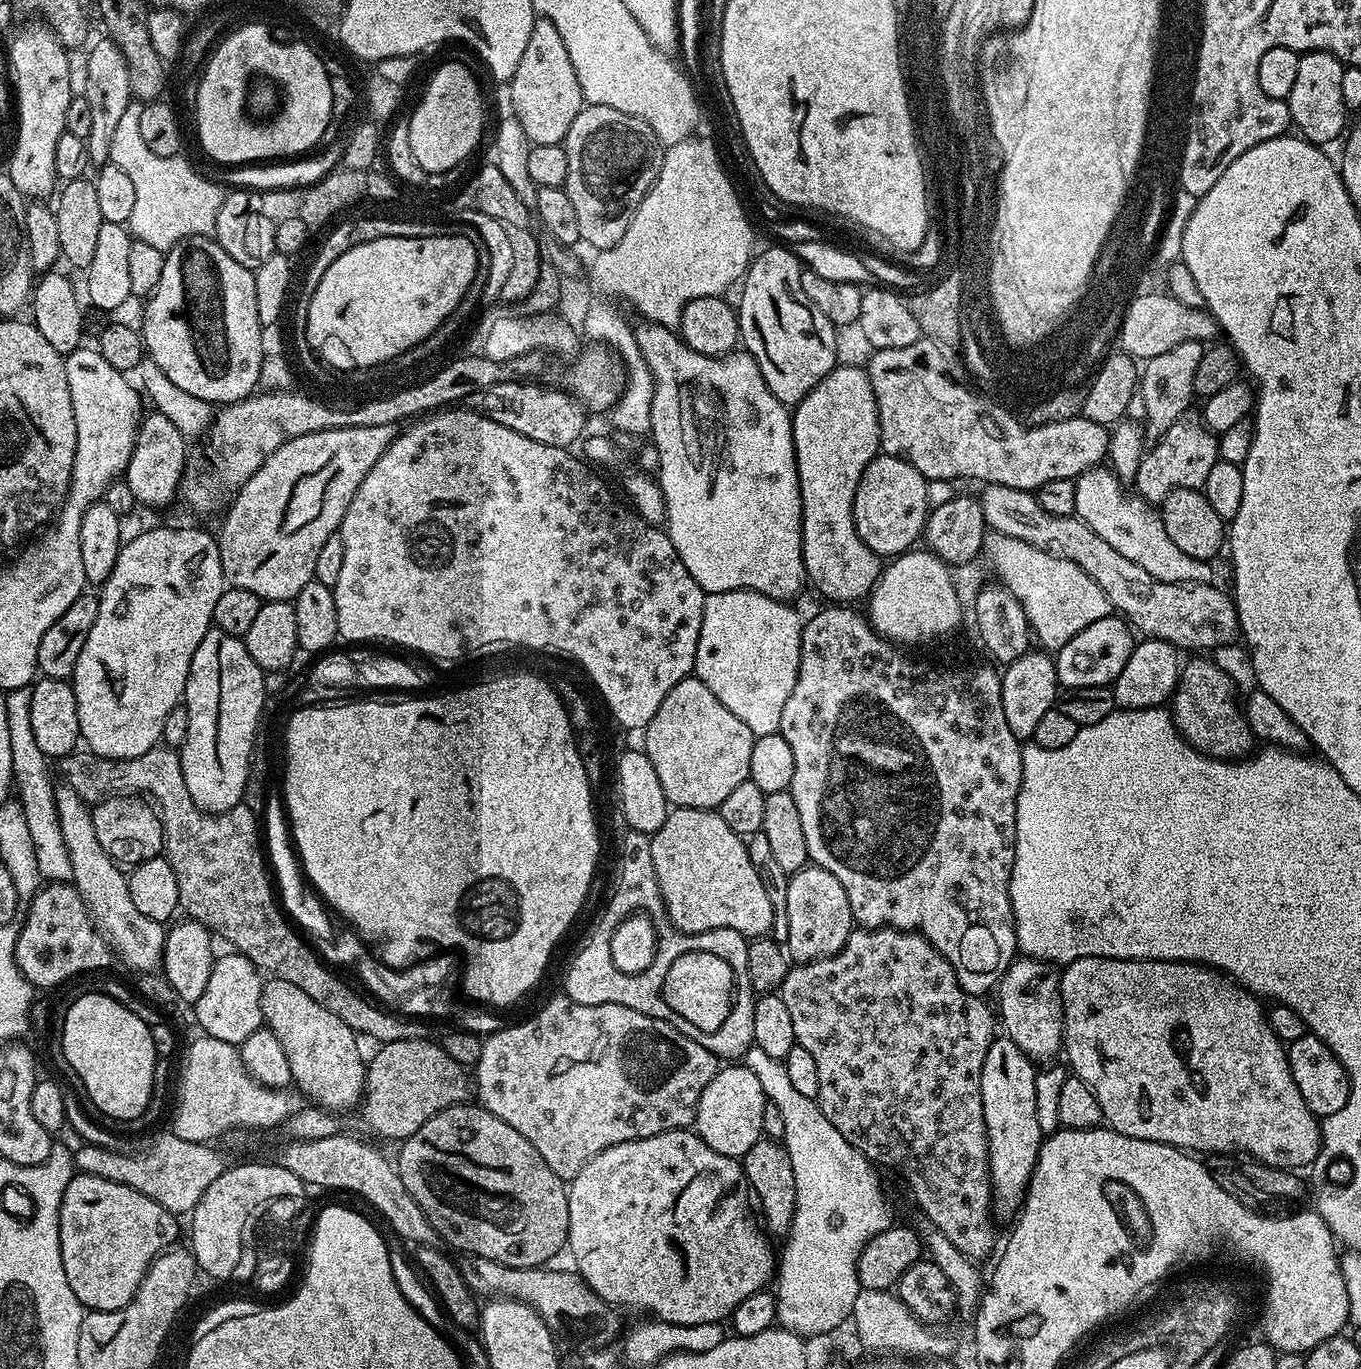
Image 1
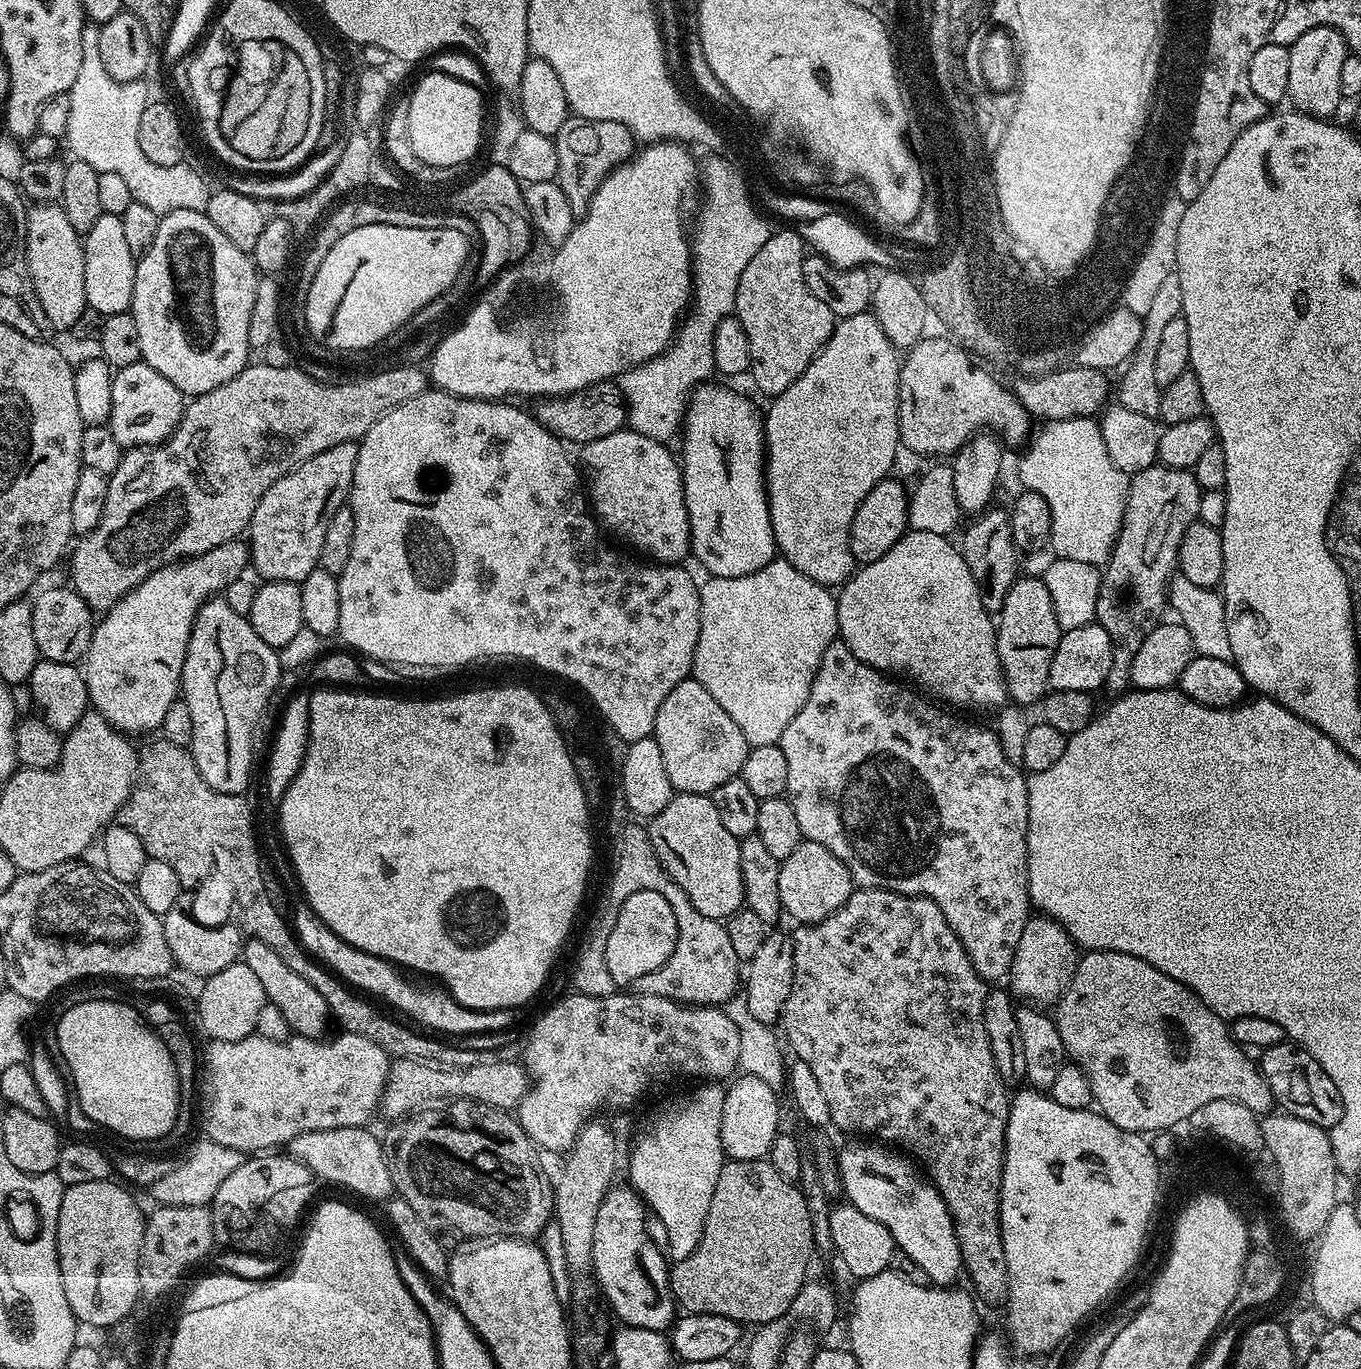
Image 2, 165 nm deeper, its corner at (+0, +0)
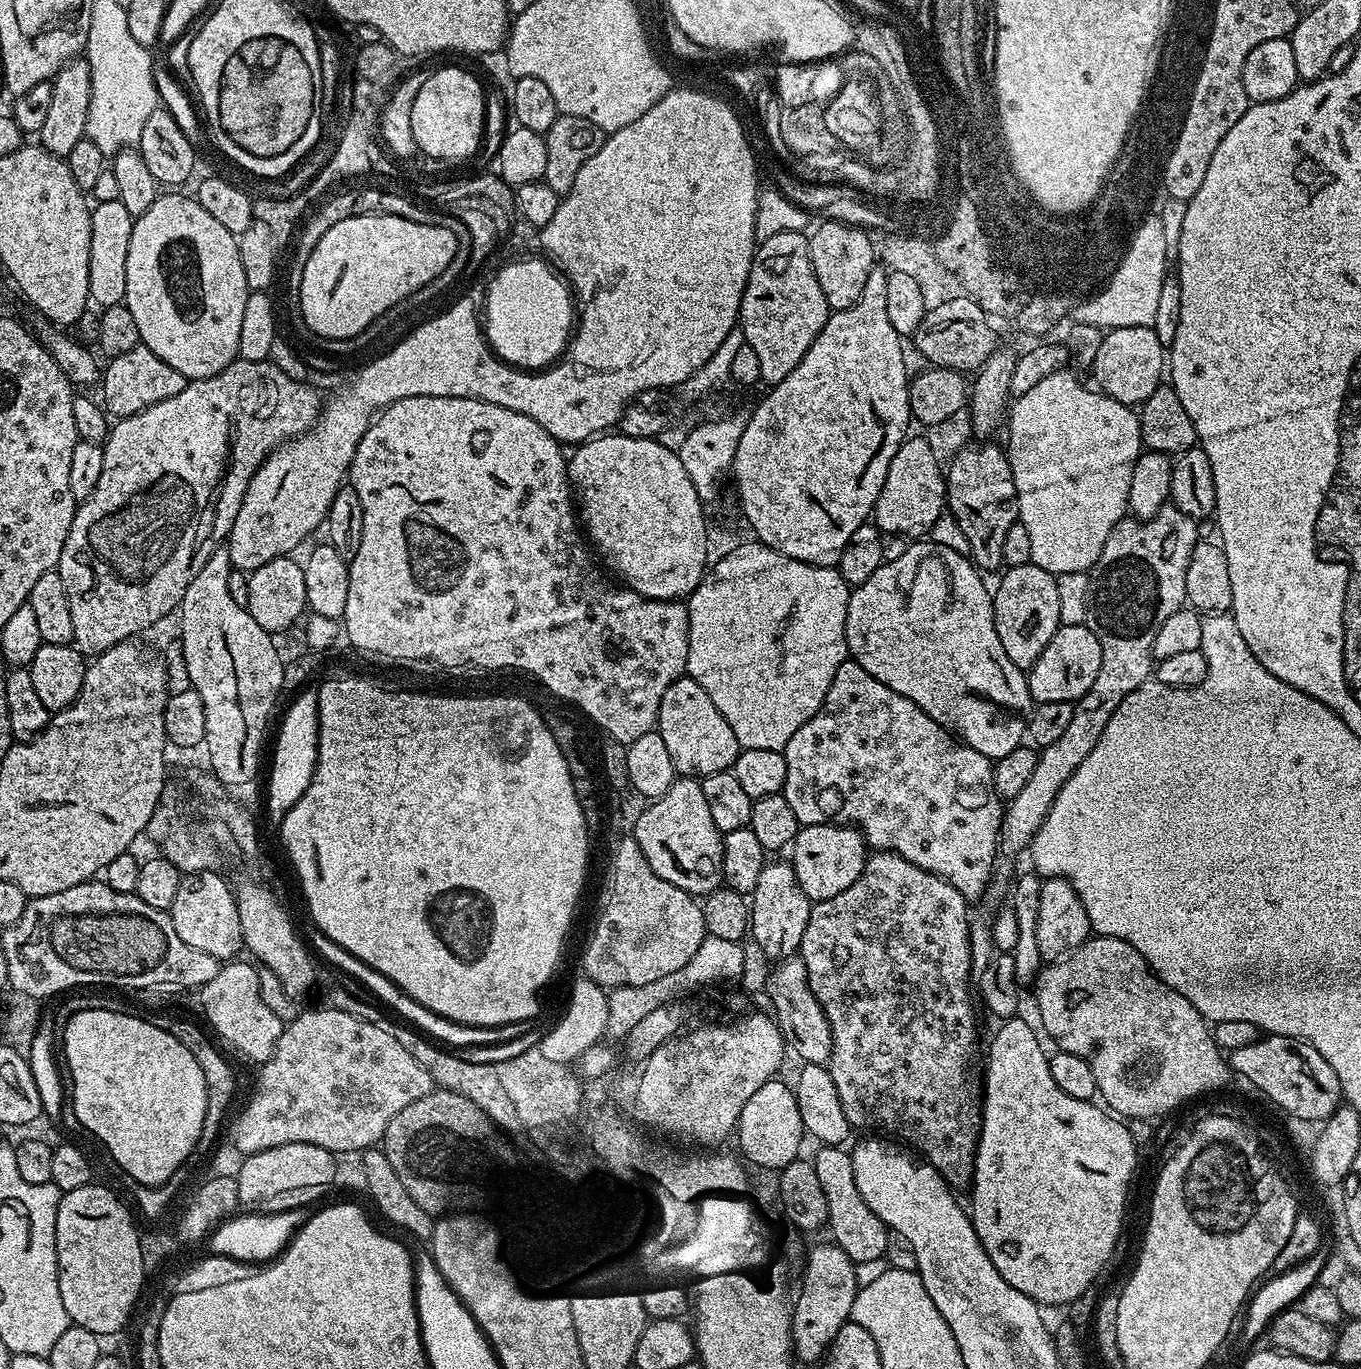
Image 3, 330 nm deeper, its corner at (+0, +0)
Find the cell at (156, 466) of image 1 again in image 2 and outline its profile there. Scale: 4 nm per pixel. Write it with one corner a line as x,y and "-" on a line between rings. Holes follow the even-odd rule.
146,363
131,364
119,369
112,378
112,401
107,426
121,449
151,448
164,443
175,432
184,417
186,397
183,392
162,378
154,366

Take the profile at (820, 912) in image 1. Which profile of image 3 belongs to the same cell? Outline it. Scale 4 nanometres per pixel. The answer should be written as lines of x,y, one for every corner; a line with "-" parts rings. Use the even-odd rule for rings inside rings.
842,824
803,825
790,845
791,852
790,863
798,886
802,886
802,894
813,902
834,898
834,894
842,894
846,886
854,886
866,859
863,834
857,828

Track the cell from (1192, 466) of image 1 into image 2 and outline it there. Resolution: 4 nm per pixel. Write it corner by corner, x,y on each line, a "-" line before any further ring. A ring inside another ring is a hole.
1163,466
1141,467
1129,479
1128,482
1128,497
1126,498
1126,506
1124,507
1124,517
1120,523
1120,533
1116,535
1116,544
1112,548
1111,554
1108,555
1108,563
1103,565
1102,575
1100,577
1100,597
1096,603
1096,619
1095,623
1102,626
1102,630
1106,630
1106,634
1110,634
1112,639
1112,665
1110,666
1110,674
1106,681
1107,691
1112,691
1112,694
1120,694
1129,687
1130,681
1128,675
1130,674
1130,666
1134,662
1134,654
1138,654
1138,646
1142,646
1142,642
1146,638
1146,634
1152,631
1154,625
1161,619
1160,616
1166,612
1166,605
1168,604
1168,586
1178,568
1178,550
1182,542
1182,534
1186,534
1186,530
1192,524
1197,523
1200,515
1200,494
1202,489
1198,486
1195,476
1187,468
1166,468

